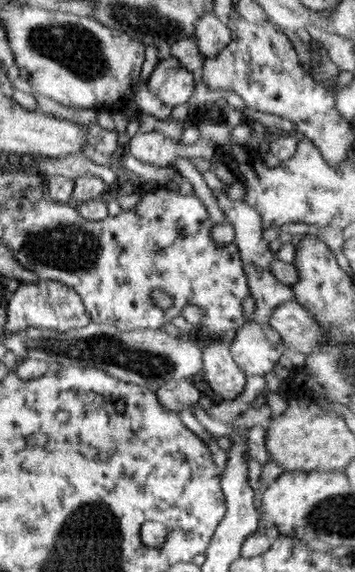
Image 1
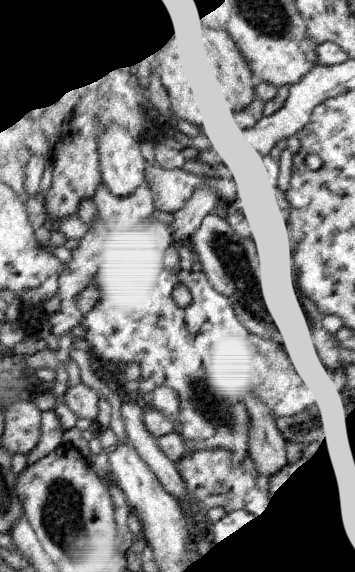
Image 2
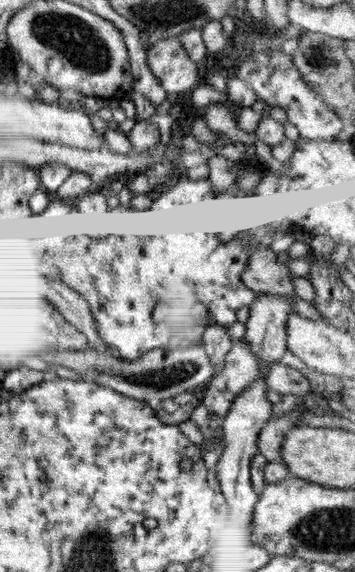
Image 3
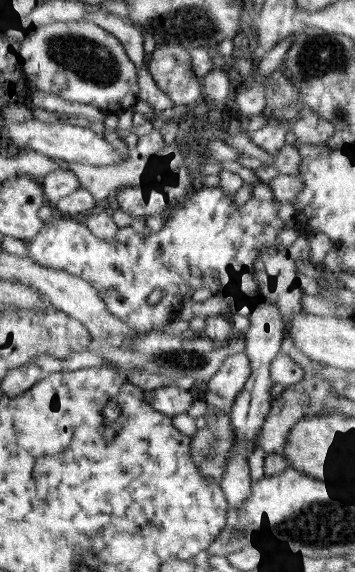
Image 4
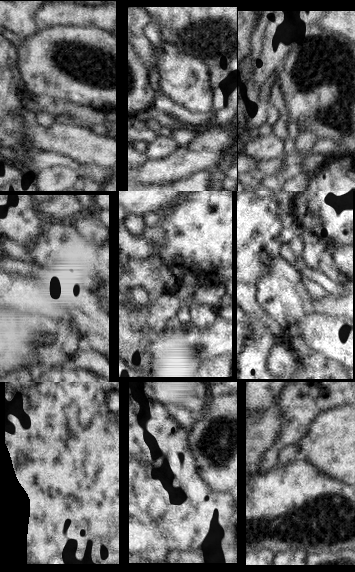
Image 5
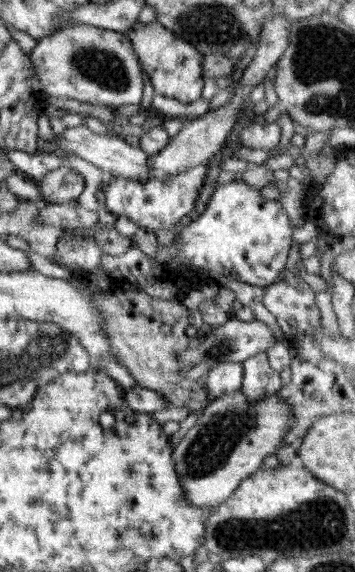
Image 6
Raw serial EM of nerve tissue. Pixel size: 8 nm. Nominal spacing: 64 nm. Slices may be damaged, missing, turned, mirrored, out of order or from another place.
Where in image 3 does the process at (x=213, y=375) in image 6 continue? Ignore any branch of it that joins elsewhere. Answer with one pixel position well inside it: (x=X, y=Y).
(x=241, y=366)

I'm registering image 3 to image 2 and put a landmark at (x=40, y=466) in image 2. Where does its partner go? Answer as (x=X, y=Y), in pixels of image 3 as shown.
(x=126, y=59)

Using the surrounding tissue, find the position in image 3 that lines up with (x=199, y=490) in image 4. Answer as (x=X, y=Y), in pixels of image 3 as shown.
(x=199, y=493)

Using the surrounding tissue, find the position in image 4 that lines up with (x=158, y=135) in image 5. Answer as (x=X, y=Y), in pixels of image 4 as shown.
(x=148, y=129)

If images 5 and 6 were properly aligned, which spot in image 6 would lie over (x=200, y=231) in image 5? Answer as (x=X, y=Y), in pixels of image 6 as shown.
(x=206, y=240)

